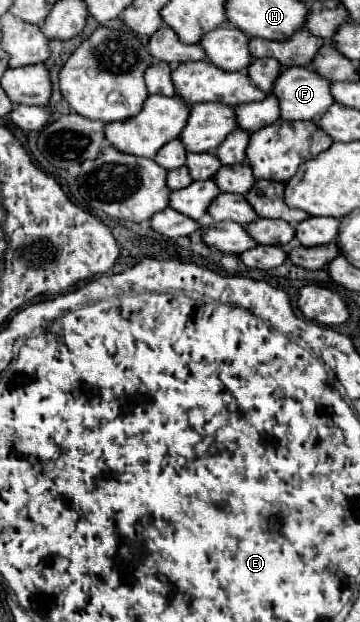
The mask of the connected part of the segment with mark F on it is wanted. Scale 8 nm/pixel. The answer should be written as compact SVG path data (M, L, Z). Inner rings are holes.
M311 66L283 70L273 94L279 98L281 118L285 120L311 120L335 102L329 80Z

